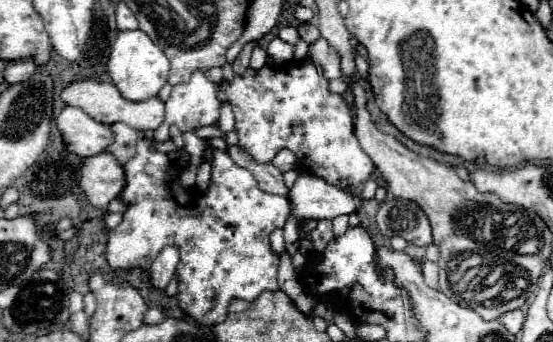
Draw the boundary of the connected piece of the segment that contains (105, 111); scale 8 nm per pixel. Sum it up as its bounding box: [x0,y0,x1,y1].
[60,79,164,131]

